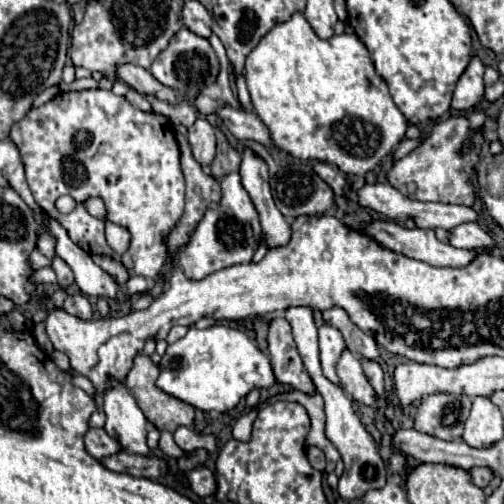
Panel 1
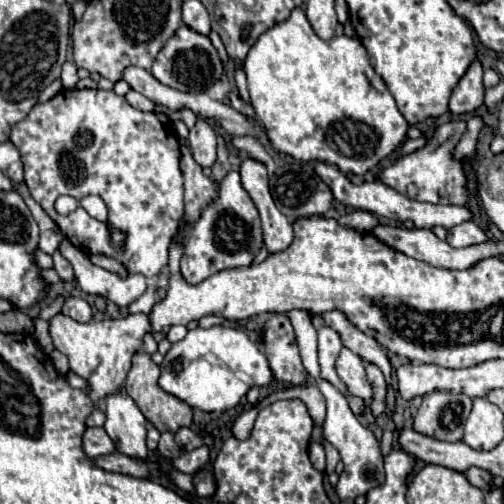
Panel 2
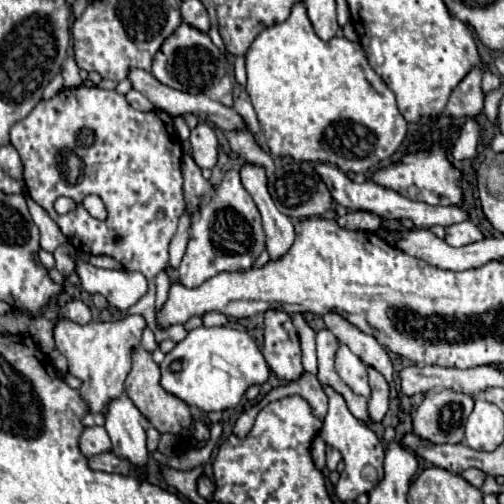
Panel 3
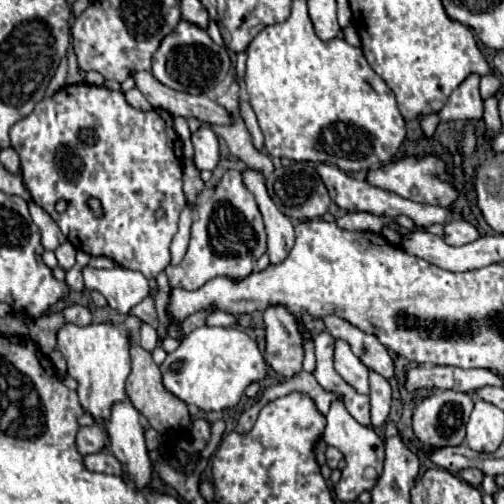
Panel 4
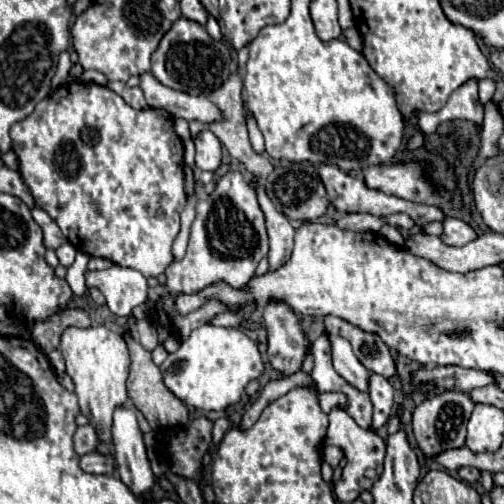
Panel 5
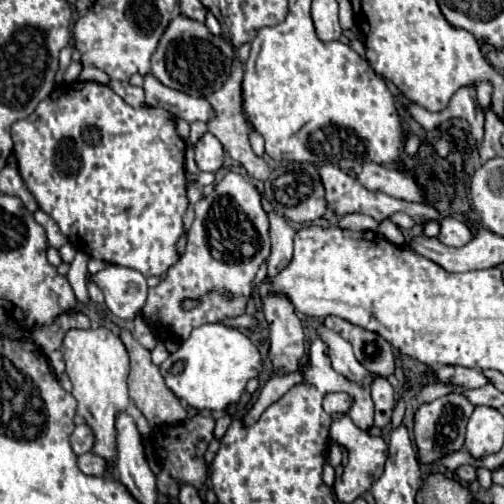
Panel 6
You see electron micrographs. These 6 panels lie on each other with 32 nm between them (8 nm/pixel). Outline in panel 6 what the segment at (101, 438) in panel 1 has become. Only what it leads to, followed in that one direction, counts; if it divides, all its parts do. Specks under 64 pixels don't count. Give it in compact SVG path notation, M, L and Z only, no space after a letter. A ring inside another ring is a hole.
M86 424L76 426L72 436L70 436L70 444L72 444L74 454L78 454L78 456L90 452L90 448L92 448L92 432L90 432L90 428Z

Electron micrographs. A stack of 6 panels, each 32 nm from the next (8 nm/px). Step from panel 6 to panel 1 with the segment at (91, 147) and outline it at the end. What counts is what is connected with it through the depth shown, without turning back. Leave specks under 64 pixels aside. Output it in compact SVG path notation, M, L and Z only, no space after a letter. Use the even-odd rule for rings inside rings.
M80 90L80 92L60 92L44 106L32 108L24 120L12 126L10 138L20 150L26 182L32 190L34 200L48 212L48 216L56 218L62 228L68 232L74 244L78 244L88 254L104 254L116 260L116 252L106 242L104 222L90 216L82 206L82 200L90 196L102 196L108 222L114 222L130 232L130 246L124 256L118 256L126 270L134 276L154 278L162 272L162 266L168 262L168 236L178 224L184 212L184 176L180 170L180 150L176 136L166 136L166 126L160 116L154 112L142 112L128 104L124 96L116 96L112 90ZM70 194L78 206L70 214L60 214L54 208L58 196Z

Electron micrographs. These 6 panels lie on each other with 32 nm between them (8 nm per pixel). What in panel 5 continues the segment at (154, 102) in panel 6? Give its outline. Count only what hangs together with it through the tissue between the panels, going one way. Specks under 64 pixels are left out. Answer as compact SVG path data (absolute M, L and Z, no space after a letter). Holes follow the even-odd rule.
M150 72L140 74L140 88L146 96L148 106L152 108L164 108L174 118L184 118L188 122L200 120L204 124L210 124L212 120L220 118L218 108L208 100L208 96L190 96L186 92L172 90L164 84L160 84Z

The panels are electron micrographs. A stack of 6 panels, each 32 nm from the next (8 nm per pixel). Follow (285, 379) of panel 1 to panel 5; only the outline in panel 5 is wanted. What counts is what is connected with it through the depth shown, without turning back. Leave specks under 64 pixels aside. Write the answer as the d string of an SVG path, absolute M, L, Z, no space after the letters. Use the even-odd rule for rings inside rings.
M270 300L264 306L268 330L268 360L282 374L298 372L306 358L306 338L298 316L284 300Z

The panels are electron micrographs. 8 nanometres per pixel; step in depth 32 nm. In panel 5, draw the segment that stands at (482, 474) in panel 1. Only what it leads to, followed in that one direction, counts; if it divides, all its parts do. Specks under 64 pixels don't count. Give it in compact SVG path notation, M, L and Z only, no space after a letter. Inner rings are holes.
M464 466L464 468L458 470L458 476L460 476L460 480L464 480L468 484L474 484L474 482L480 480L480 470L478 468L470 468L470 466Z

